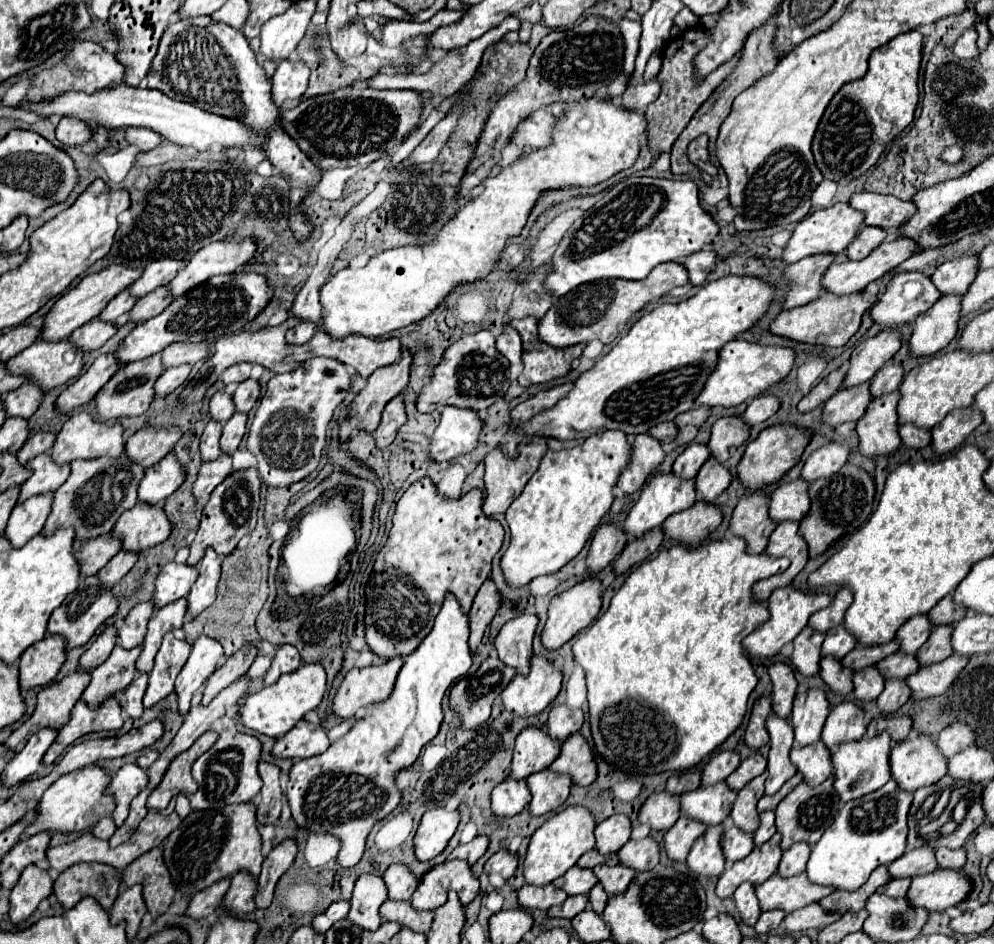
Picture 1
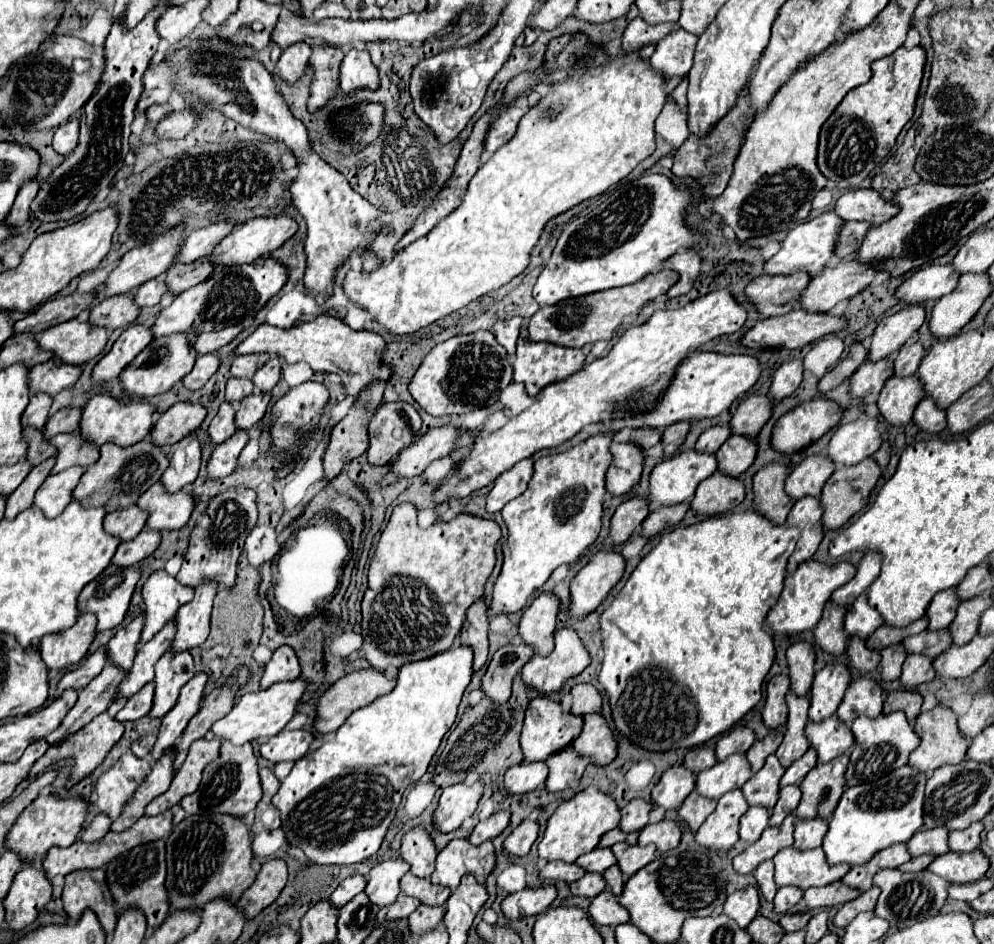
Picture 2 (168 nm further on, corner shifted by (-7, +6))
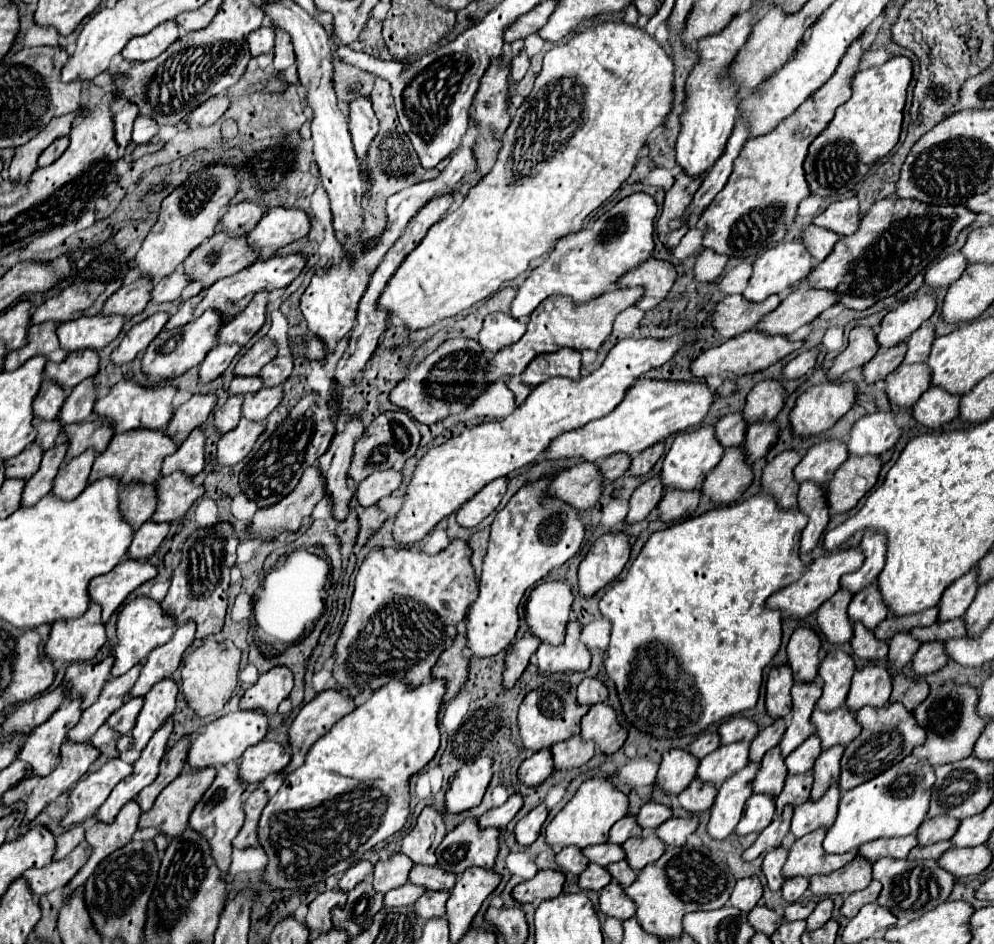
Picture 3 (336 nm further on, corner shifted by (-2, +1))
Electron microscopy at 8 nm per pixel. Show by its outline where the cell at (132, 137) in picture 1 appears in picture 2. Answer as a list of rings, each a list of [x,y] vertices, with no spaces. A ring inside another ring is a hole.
[[[181,110],[167,114],[163,120],[157,122],[155,126],[155,136],[161,140],[177,140],[183,138],[195,122],[195,112],[193,110]]]

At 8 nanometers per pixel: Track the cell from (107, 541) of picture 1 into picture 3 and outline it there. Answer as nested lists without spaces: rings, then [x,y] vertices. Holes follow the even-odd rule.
[[[132,481],[130,485],[124,485],[120,491],[120,509],[134,531],[138,531],[140,525],[148,521],[156,509],[156,483],[146,485]]]

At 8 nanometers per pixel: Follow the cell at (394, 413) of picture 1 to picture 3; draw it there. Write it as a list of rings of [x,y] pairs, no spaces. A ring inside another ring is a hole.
[[[404,411],[382,413],[364,429],[362,437],[358,437],[358,441],[354,443],[352,461],[350,461],[350,469],[346,475],[354,483],[360,483],[374,471],[384,471],[390,467],[400,469],[404,465],[404,461],[416,453],[418,443],[420,443],[420,431],[408,413],[404,413]]]

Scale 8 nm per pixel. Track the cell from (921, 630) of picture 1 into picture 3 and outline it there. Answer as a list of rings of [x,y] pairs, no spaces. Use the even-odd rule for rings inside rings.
[[[974,567],[970,573],[962,575],[958,581],[954,581],[954,585],[950,585],[950,589],[946,589],[946,593],[940,599],[940,621],[948,621],[948,619],[956,619],[962,617],[966,613],[966,609],[970,607],[970,603],[976,597],[978,591],[978,567]]]

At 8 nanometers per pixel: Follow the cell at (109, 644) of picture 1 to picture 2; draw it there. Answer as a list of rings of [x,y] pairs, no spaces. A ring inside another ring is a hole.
[[[107,648],[95,650],[81,666],[69,670],[61,678],[61,682],[59,682],[59,694],[63,690],[67,690],[67,688],[83,688],[83,686],[87,686],[103,670],[105,664],[107,664]]]

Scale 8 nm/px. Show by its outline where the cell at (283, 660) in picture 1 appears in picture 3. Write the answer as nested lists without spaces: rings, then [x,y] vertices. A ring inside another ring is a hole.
[[[274,667],[268,673],[260,675],[256,685],[252,685],[242,695],[240,709],[274,715],[280,701],[290,695],[292,685],[294,685],[294,679],[292,679],[290,669],[288,667]]]

